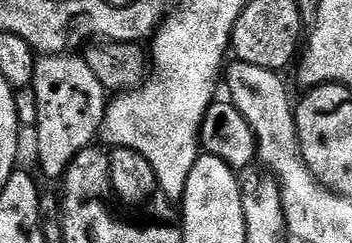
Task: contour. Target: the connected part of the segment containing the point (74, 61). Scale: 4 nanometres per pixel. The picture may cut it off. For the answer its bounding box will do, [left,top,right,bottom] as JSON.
[32,55,109,182]

